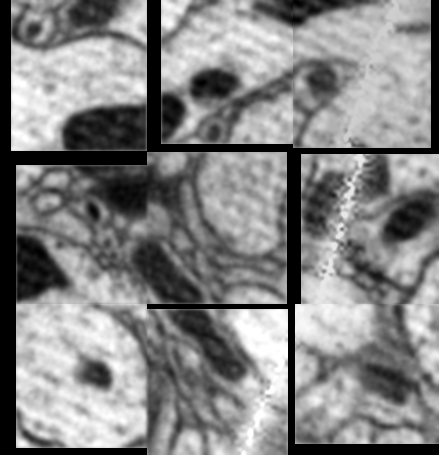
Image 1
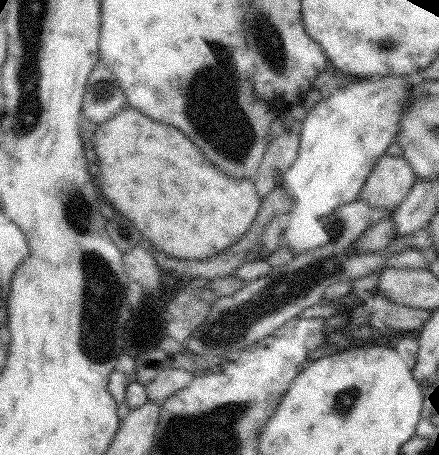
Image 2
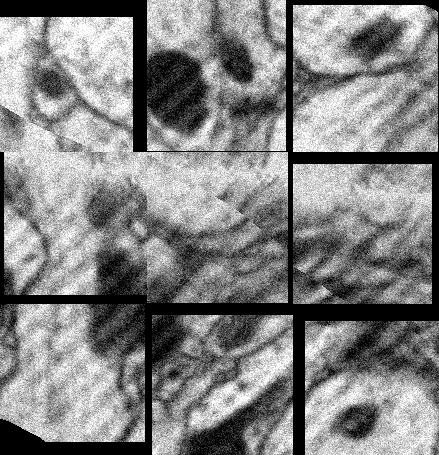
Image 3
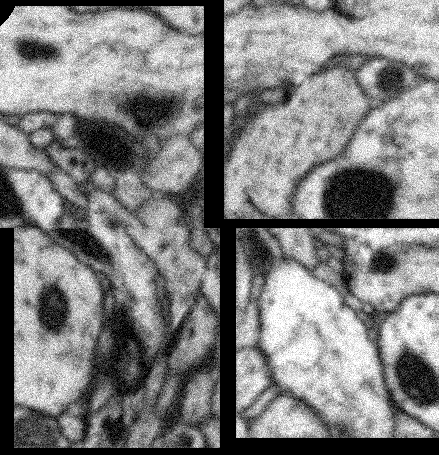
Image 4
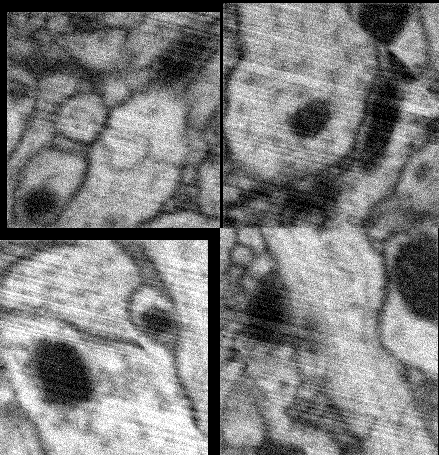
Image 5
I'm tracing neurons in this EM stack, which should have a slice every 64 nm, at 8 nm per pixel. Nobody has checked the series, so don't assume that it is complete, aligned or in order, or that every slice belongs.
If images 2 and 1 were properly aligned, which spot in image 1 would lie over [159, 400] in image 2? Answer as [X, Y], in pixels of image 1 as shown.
[52, 225]

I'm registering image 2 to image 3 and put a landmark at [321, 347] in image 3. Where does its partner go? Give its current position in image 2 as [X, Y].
[301, 341]

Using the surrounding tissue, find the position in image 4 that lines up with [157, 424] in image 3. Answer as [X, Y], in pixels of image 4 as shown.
[25, 140]

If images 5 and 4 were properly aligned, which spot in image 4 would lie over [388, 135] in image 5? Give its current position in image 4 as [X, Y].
[96, 239]

